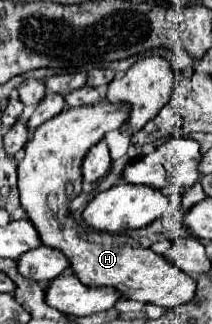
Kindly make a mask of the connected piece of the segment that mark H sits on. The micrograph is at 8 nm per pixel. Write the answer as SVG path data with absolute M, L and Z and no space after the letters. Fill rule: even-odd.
M102 100L100 104L94 104L94 106L68 108L68 110L60 112L58 116L54 116L52 120L38 126L36 132L34 132L34 138L28 142L28 146L24 150L26 154L24 154L22 162L18 164L20 202L22 202L24 210L28 212L32 224L36 226L42 244L64 252L68 256L70 264L72 264L74 274L84 284L90 284L90 286L114 286L114 288L120 288L122 298L150 302L150 304L158 304L158 306L164 306L164 308L176 308L178 304L188 302L188 300L194 298L196 280L192 276L180 272L180 268L176 268L172 262L168 262L166 256L154 254L150 248L140 246L130 236L106 234L106 232L96 232L96 230L84 228L70 216L70 212L66 212L66 210L70 210L68 208L70 202L82 190L82 168L80 166L82 166L82 160L84 160L86 152L94 144L98 144L104 138L106 132L118 130L126 120L128 120L128 108L124 104L108 104L106 100Z

